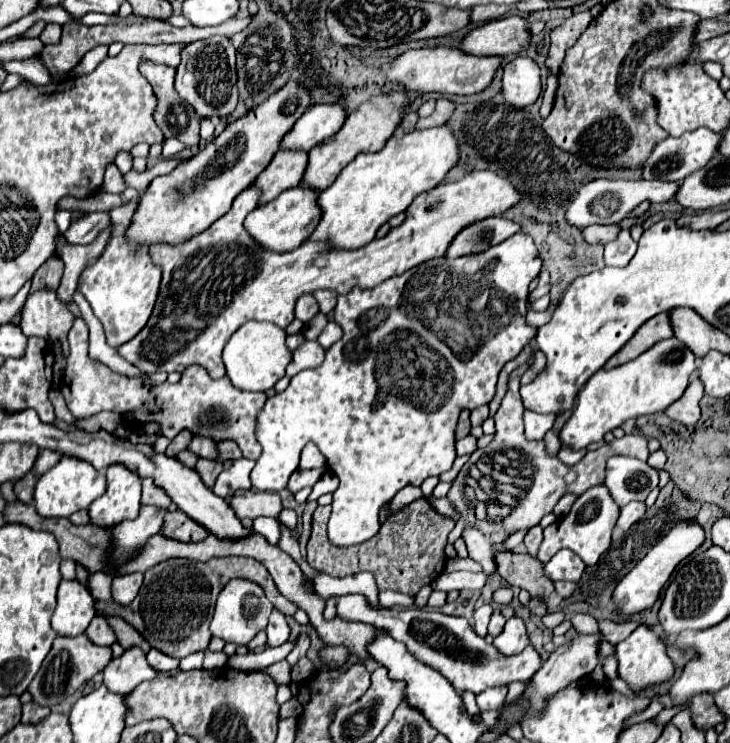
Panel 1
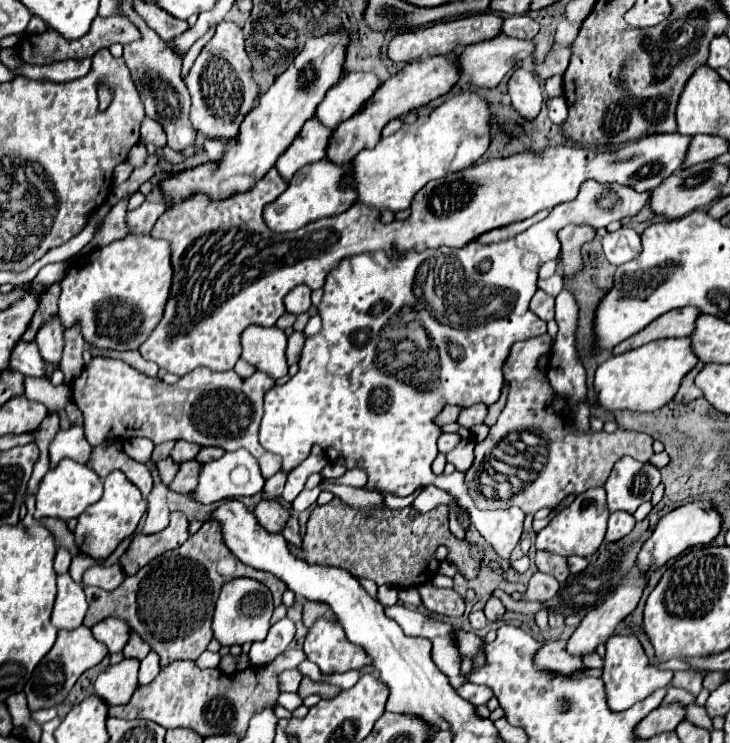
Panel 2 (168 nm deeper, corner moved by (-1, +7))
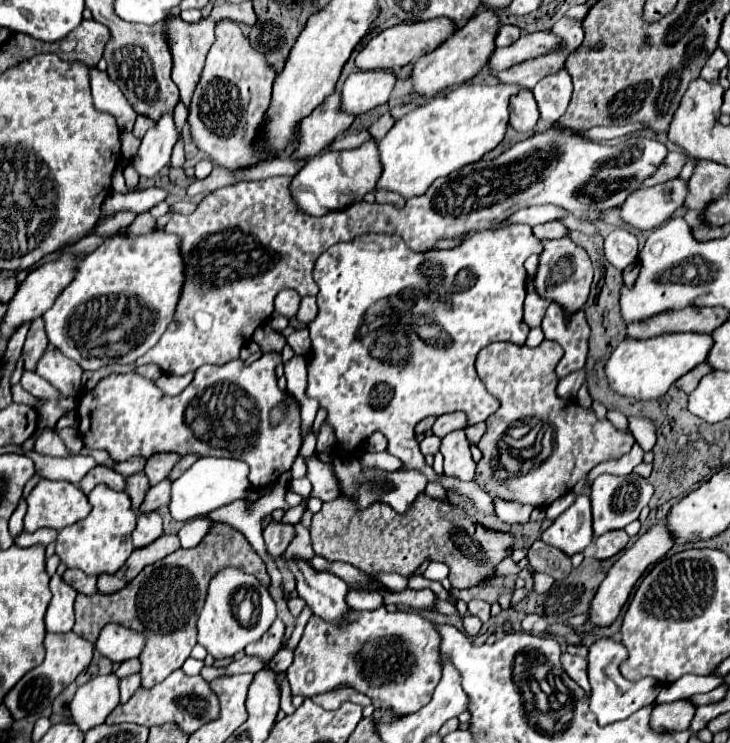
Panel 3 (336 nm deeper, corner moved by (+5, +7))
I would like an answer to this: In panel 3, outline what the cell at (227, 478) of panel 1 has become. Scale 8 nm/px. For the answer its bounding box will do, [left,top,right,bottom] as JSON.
[168,457,252,521]

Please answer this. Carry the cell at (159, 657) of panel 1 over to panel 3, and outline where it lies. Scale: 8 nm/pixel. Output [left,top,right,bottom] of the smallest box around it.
[120,673,140,703]

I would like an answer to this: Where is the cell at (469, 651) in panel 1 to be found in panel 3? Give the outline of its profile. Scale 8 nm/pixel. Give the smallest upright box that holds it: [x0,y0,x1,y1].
[562,653,590,695]

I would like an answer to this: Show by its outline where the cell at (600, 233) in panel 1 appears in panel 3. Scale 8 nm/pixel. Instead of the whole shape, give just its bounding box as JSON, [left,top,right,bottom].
[534,237,592,321]

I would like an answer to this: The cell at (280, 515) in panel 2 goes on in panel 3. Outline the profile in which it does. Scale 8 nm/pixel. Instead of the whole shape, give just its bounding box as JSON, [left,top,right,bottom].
[264,521,296,559]

